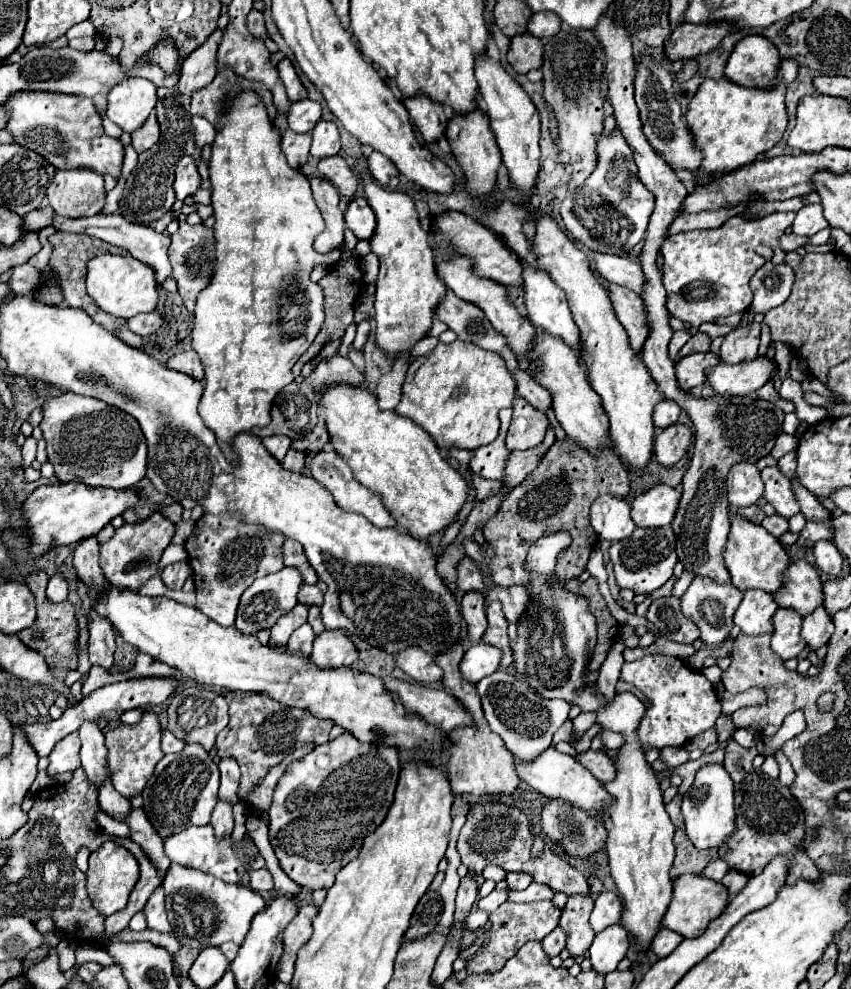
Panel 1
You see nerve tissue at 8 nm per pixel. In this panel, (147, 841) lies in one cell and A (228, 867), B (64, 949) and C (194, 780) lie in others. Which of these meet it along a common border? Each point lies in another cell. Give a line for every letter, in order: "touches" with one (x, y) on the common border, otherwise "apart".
A: touches (164, 852)
B: apart
C: touches (151, 824)

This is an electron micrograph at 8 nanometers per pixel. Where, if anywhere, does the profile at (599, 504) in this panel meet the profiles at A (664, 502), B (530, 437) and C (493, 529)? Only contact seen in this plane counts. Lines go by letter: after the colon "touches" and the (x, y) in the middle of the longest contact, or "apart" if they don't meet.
A: touches (631, 516)
B: apart
C: touches (591, 506)

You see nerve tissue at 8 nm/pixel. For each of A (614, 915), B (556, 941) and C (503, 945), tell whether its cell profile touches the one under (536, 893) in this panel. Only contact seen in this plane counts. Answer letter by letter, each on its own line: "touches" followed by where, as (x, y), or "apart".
A: apart
B: apart
C: touches (528, 902)

